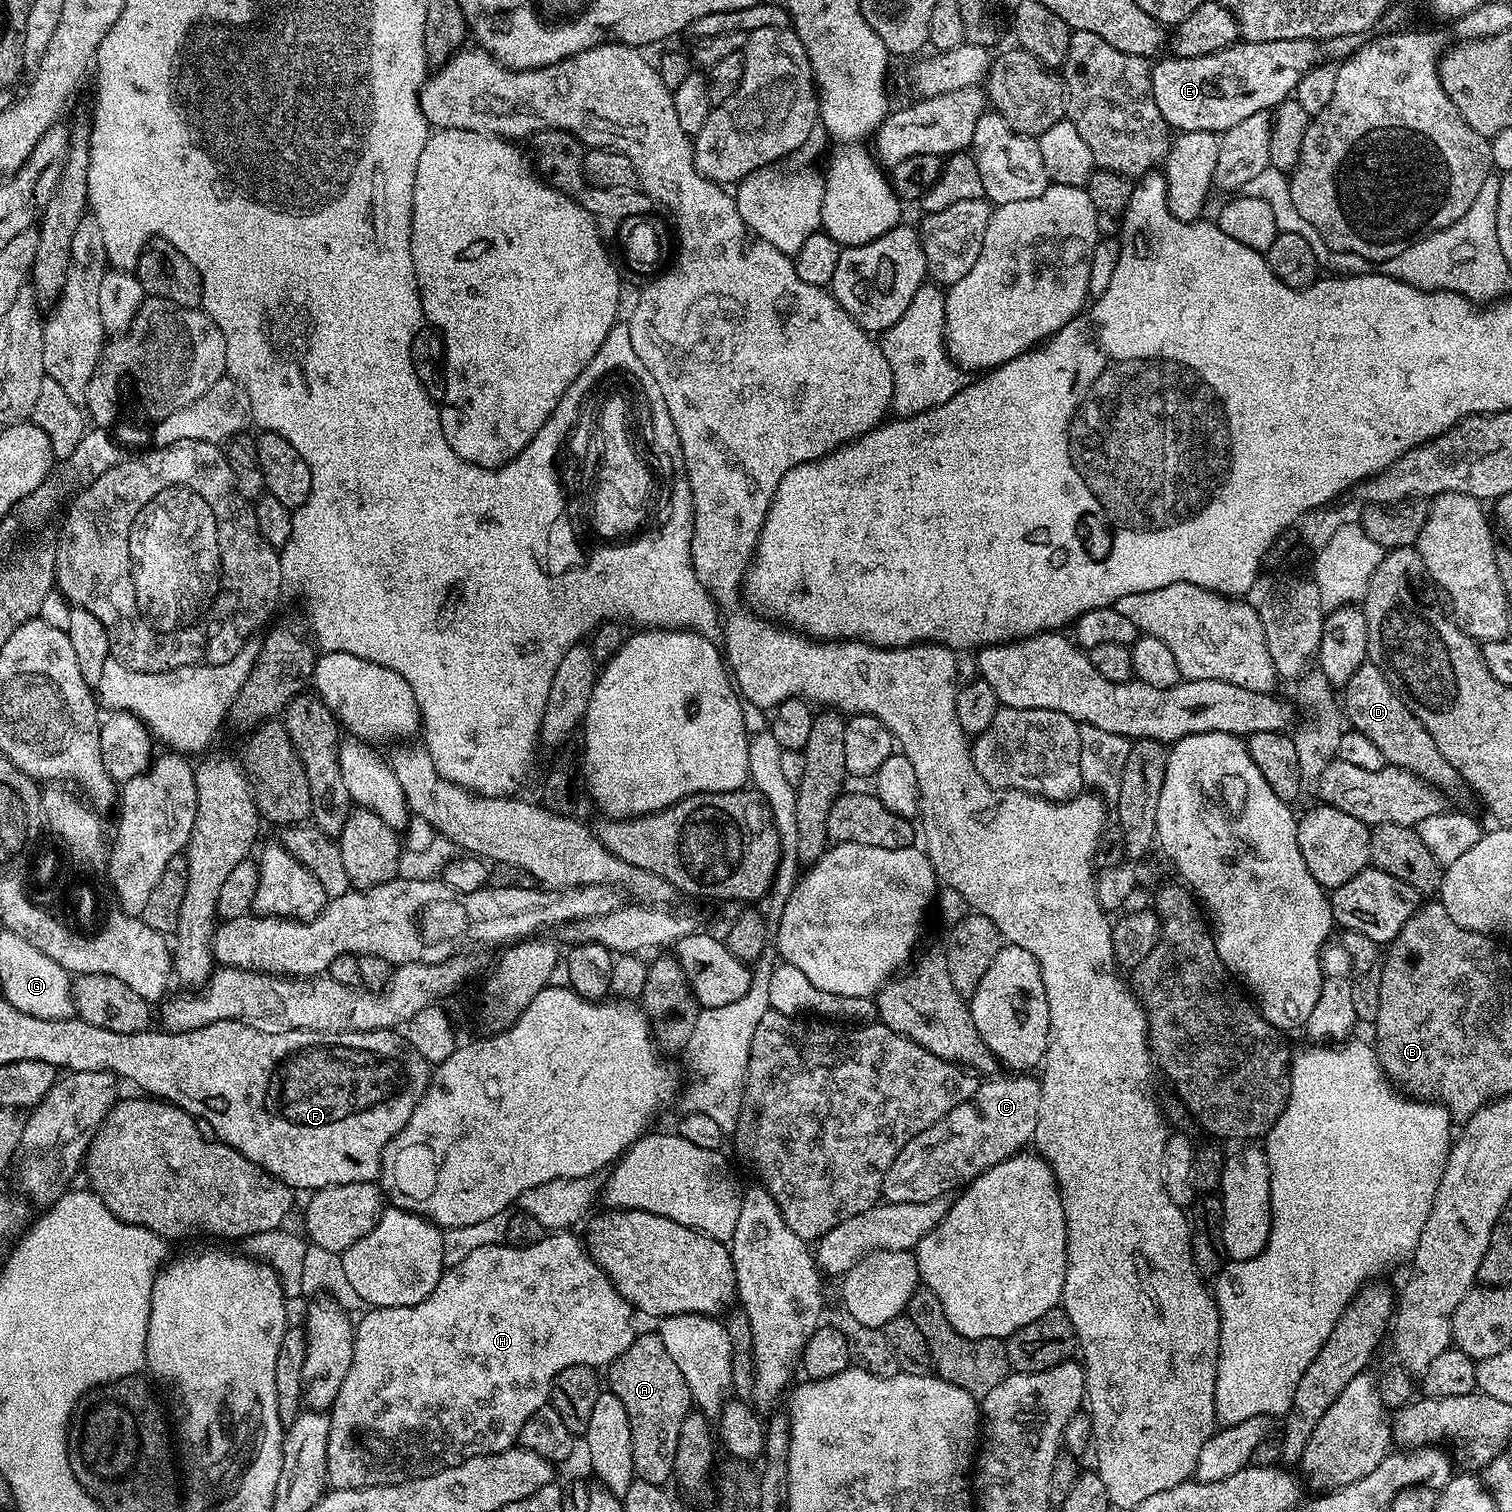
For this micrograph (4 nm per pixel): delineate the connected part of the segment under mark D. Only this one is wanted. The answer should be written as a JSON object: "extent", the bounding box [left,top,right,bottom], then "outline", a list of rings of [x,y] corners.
{"extent":[1342,662,1461,794],"outline":[[[1365,662],[1354,672],[1354,678],[1344,685],[1342,695],[1342,712],[1347,723],[1355,731],[1366,734],[1366,738],[1370,738],[1370,742],[1382,750],[1385,761],[1391,767],[1413,772],[1445,794],[1451,794],[1456,787],[1461,787],[1458,770],[1454,770],[1454,766],[1442,758],[1442,750],[1438,750],[1434,738],[1430,738],[1422,722],[1408,709],[1404,697],[1388,681],[1386,674],[1382,674],[1377,664]]]}

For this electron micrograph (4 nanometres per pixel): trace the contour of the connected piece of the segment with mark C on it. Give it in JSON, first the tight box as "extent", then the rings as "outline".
{"extent":[881,1076,1041,1204],"outline":[[[1012,1076],[1004,1080],[981,1083],[973,1096],[960,1103],[950,1112],[928,1127],[922,1134],[916,1135],[902,1148],[893,1166],[883,1180],[881,1195],[895,1204],[928,1202],[940,1196],[949,1195],[952,1188],[961,1182],[967,1183],[980,1176],[990,1166],[997,1165],[1007,1157],[1015,1156],[1031,1143],[1034,1126],[1037,1125],[1038,1103],[1041,1101],[1039,1081],[1030,1076]]]}

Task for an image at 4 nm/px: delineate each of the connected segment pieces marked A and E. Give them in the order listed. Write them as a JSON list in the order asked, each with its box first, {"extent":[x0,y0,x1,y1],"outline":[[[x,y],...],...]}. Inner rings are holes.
[{"extent":[607,1335,694,1485],"outline":[[[637,1335],[636,1341],[618,1358],[607,1365],[607,1391],[612,1392],[626,1406],[626,1418],[630,1418],[630,1442],[634,1454],[636,1475],[651,1484],[667,1485],[668,1479],[674,1476],[674,1458],[678,1450],[678,1432],[682,1430],[682,1422],[686,1422],[686,1414],[693,1411],[694,1401],[690,1386],[686,1386],[686,1378],[682,1378],[682,1370],[674,1363],[674,1358],[666,1352],[662,1338],[658,1335]]]},{"extent":[1152,38,1324,134],"outline":[[[1294,38],[1293,40],[1275,40],[1274,42],[1237,42],[1231,44],[1229,48],[1223,48],[1217,52],[1211,52],[1205,56],[1178,56],[1169,55],[1169,60],[1157,59],[1152,64],[1152,97],[1158,106],[1158,110],[1162,110],[1162,118],[1166,118],[1169,129],[1175,130],[1177,133],[1193,132],[1194,130],[1202,130],[1203,132],[1215,132],[1223,134],[1228,132],[1234,126],[1238,126],[1238,122],[1250,118],[1250,114],[1258,114],[1259,112],[1268,112],[1279,108],[1281,102],[1289,99],[1295,93],[1298,82],[1302,82],[1302,78],[1311,68],[1317,67],[1321,63],[1320,60],[1324,56],[1321,41],[1307,40],[1306,38]]]}]

